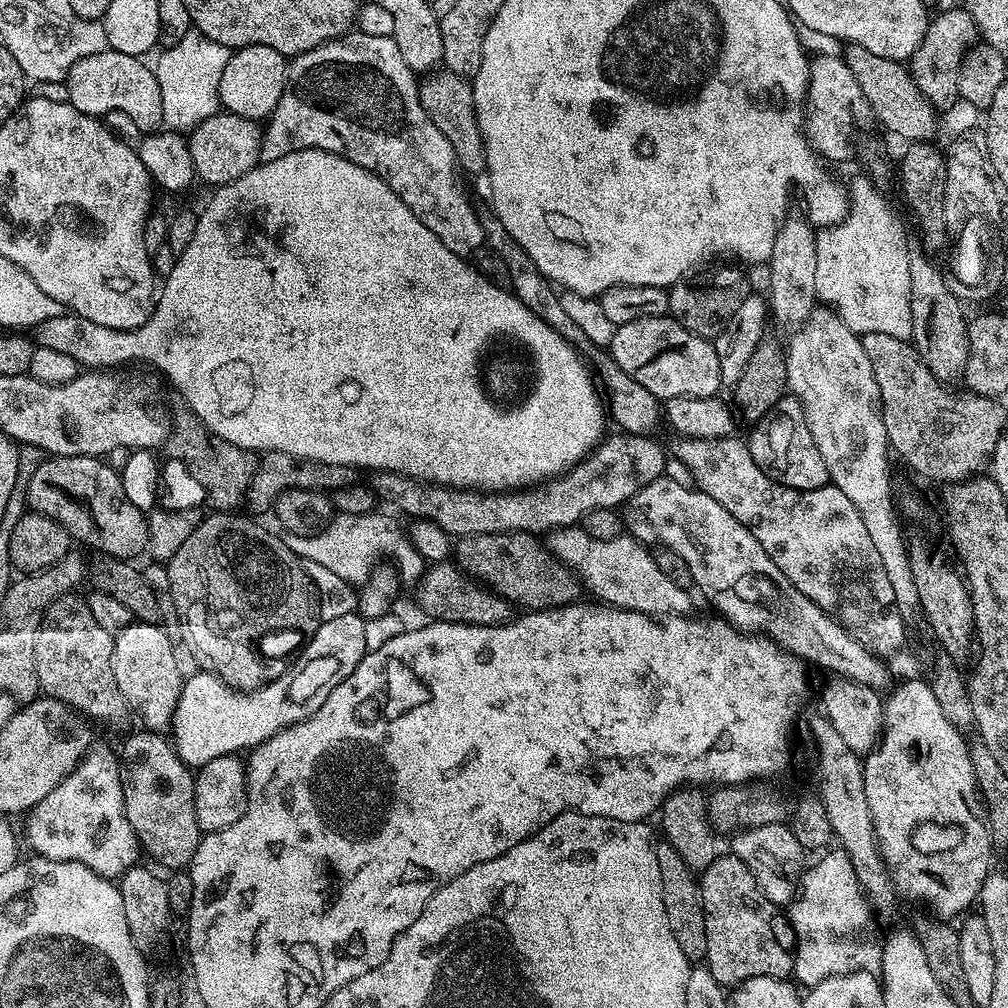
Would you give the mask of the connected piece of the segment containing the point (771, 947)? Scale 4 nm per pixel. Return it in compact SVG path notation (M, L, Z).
M731 854L723 856L710 862L708 869L699 873L698 879L706 918L706 967L716 981L725 986L735 986L759 976L791 977L796 966L796 935L792 924L787 915L776 916L777 909L760 889L746 862Z

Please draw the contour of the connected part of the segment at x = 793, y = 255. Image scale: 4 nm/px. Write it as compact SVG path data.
M789 215L787 219L780 224L774 238L774 250L772 256L766 262L768 268L768 288L772 291L770 295L771 313L780 320L796 320L795 322L803 322L808 319L809 313L817 305L818 293L814 286L814 270L818 266L818 258L816 257L816 232L813 225L807 219Z

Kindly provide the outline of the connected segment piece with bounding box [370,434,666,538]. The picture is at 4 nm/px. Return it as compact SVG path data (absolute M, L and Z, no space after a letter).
M609 435L588 459L581 460L572 471L529 490L474 492L441 484L425 484L423 480L412 480L397 472L379 470L371 473L370 489L377 501L393 504L402 515L413 516L413 521L428 521L440 527L449 538L503 532L547 534L554 528L579 525L584 516L594 510L619 509L627 505L638 490L664 476L666 452L664 456L651 435L615 435Z

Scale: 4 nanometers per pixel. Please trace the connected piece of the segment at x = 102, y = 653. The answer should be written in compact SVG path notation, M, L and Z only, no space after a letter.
M65 594L59 596L48 607L44 621L40 623L38 638L34 642L34 666L38 666L38 682L43 695L54 696L75 710L89 721L101 720L104 724L116 724L126 713L126 705L118 690L118 682L114 682L113 633L102 630L98 622L94 622L94 614L90 610L87 599L83 595Z

